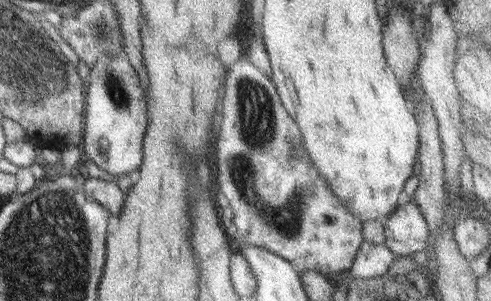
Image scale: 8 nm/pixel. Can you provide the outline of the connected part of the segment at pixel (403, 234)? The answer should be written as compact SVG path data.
M415 202L400 205L384 219L385 245L396 256L425 250L429 241L429 228Z

